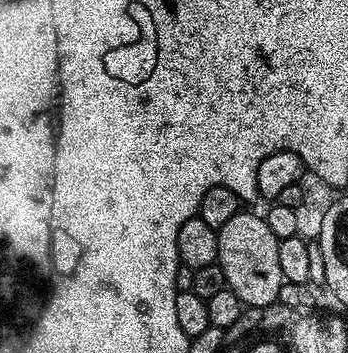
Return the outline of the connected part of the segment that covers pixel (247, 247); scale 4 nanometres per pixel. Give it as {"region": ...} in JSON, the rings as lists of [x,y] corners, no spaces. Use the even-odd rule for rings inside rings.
{"region":[[[240,211],[218,230],[218,260],[226,276],[226,284],[242,300],[243,306],[251,305],[266,309],[278,300],[282,286],[280,271],[279,239],[272,235],[265,216]]]}

